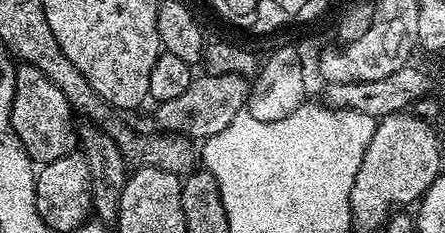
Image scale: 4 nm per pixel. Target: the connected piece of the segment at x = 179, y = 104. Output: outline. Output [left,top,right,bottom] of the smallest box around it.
[154,72,251,140]

